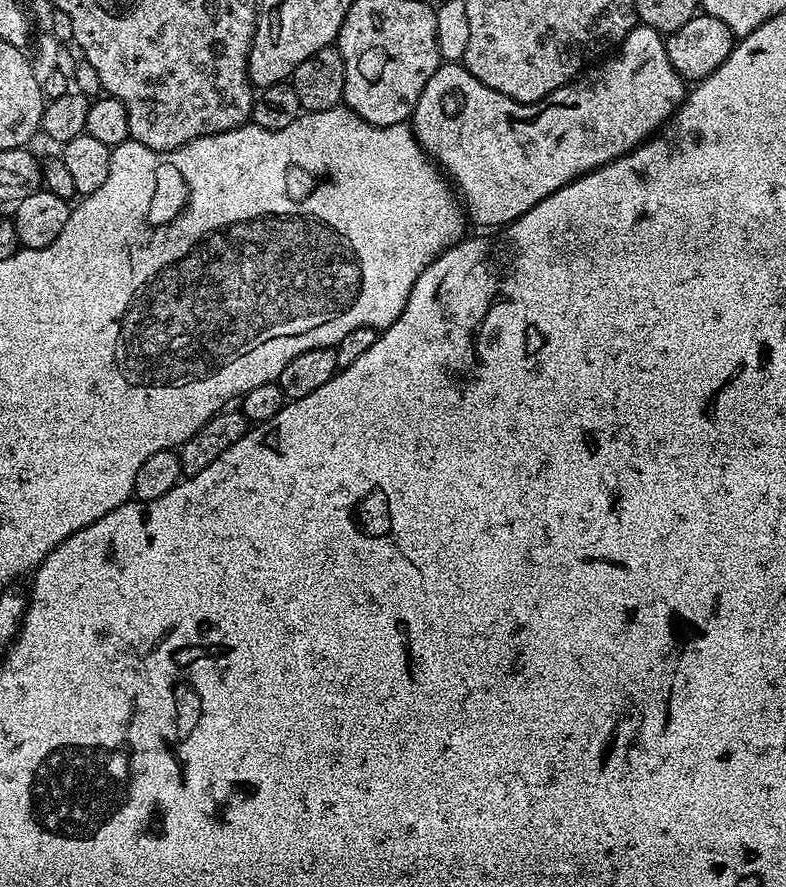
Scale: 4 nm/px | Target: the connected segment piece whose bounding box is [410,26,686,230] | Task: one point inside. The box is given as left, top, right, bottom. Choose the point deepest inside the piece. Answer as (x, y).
(502, 156)

